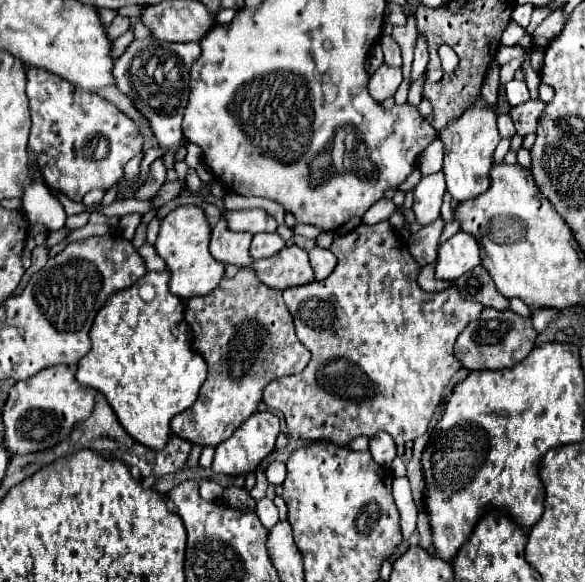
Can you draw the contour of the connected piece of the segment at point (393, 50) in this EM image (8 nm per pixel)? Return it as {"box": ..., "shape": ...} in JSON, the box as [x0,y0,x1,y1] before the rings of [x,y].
{"box":[380,35,402,67],"shape":[[[384,35],[384,37],[380,39],[380,47],[382,47],[382,51],[384,51],[384,63],[386,63],[386,65],[390,65],[390,67],[400,67],[400,65],[402,65],[400,47],[398,47],[398,43],[396,43],[392,37]]]}

